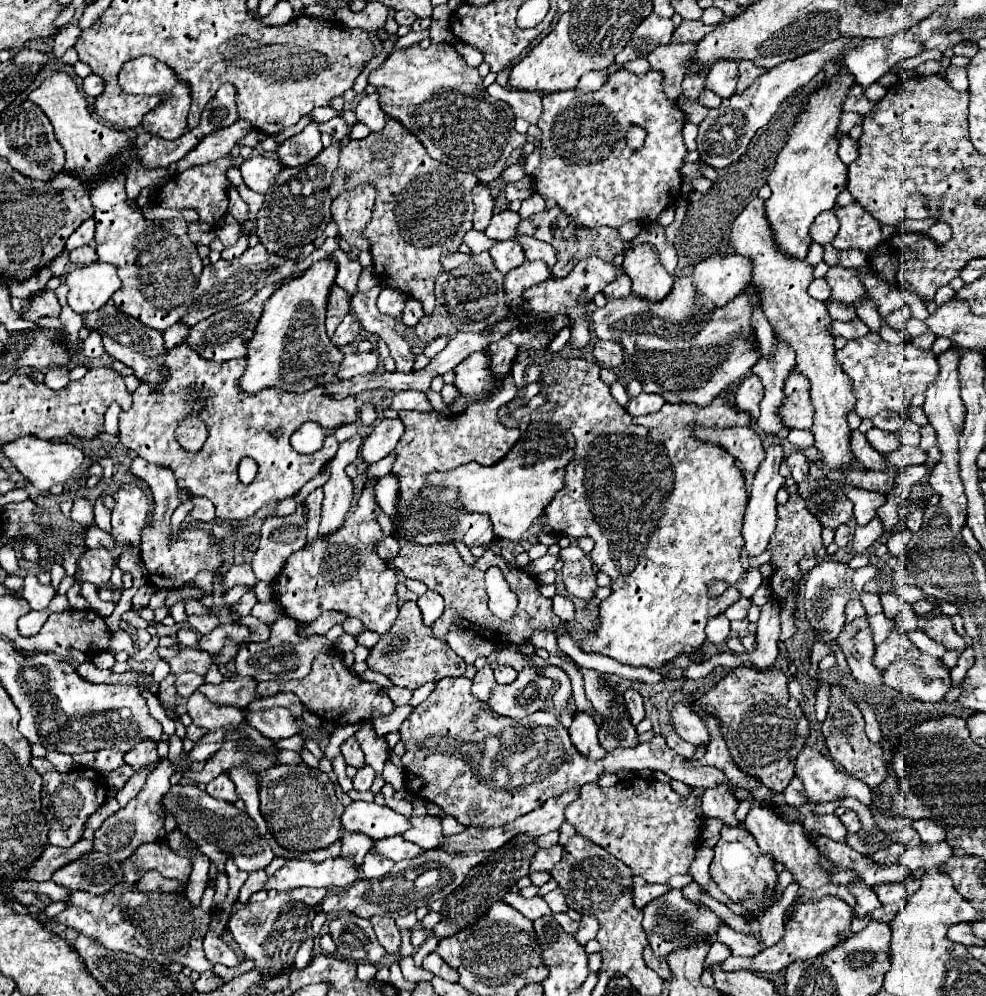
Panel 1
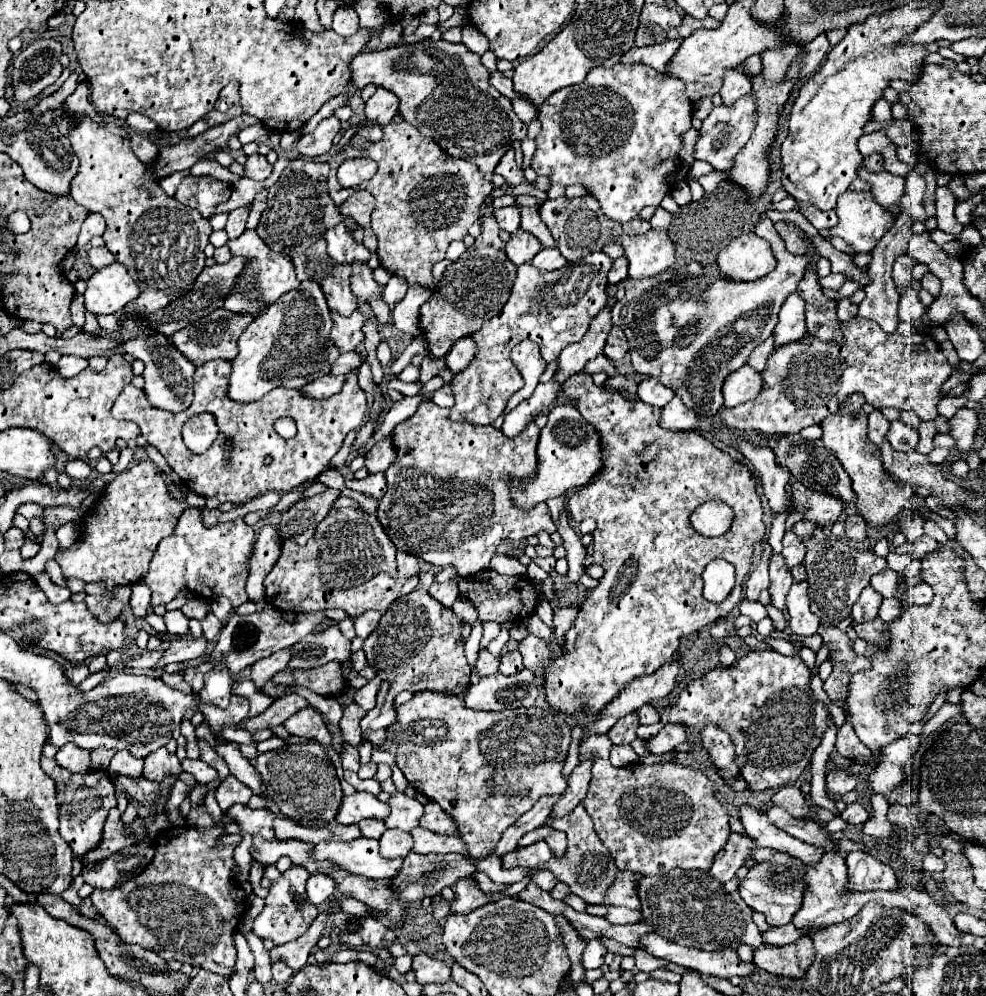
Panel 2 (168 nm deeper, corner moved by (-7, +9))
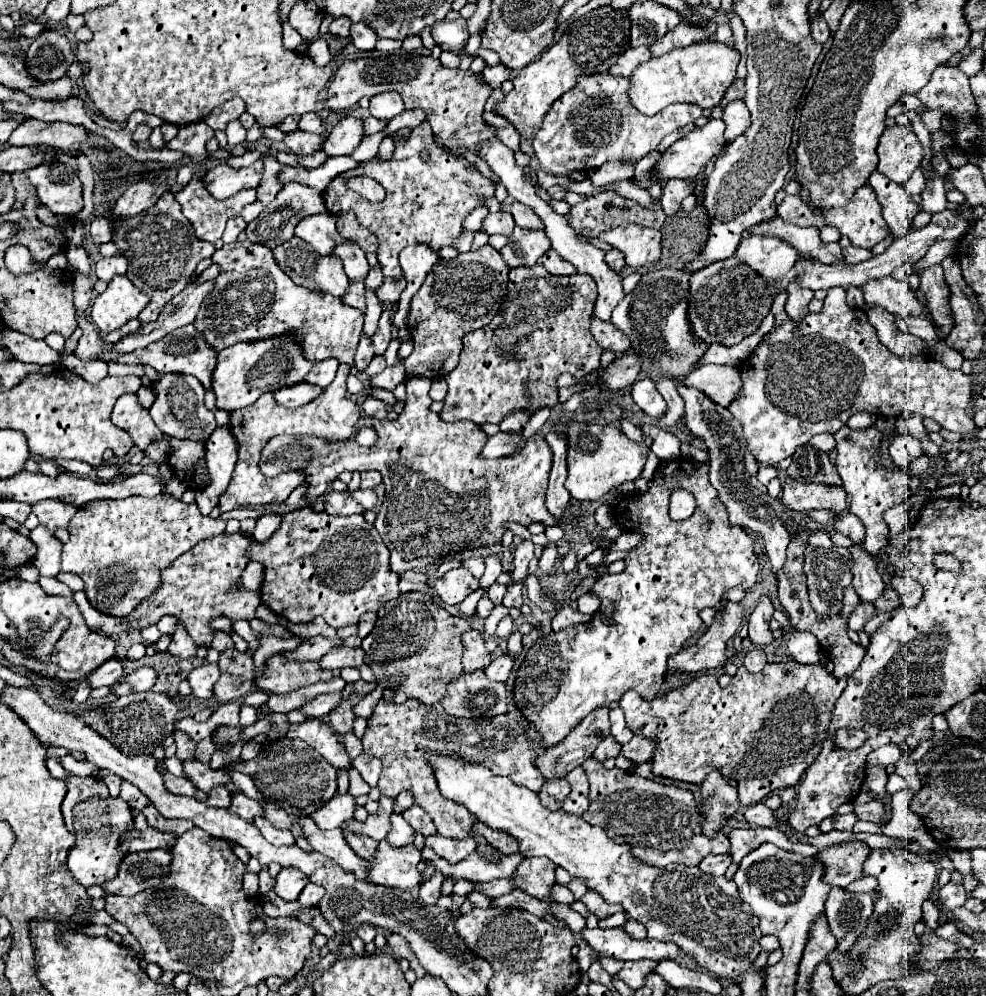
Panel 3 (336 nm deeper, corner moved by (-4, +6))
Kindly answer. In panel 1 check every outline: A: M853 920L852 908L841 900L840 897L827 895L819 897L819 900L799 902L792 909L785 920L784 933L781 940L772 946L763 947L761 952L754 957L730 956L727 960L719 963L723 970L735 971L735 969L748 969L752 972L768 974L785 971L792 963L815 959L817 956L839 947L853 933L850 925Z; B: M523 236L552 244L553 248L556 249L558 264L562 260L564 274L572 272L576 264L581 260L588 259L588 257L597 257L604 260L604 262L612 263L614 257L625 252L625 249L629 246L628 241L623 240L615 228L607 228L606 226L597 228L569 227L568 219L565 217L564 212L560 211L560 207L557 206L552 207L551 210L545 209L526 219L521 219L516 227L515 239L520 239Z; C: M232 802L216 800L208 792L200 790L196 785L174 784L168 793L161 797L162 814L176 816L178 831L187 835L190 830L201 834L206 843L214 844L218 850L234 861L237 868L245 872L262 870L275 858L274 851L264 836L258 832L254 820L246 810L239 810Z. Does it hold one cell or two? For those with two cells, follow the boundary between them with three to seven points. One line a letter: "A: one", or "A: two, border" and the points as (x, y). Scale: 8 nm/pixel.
A: one
B: one
C: one

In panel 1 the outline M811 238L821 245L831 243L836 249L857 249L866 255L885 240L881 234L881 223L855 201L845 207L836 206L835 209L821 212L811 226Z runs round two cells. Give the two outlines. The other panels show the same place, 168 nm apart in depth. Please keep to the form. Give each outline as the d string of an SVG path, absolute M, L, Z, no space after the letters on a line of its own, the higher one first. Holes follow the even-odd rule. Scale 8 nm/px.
M855 201L845 207L835 207L840 229L831 245L839 250L857 249L869 254L885 240L881 223Z
M835 209L821 212L811 226L812 241L821 245L830 244L838 235L839 229L840 222Z

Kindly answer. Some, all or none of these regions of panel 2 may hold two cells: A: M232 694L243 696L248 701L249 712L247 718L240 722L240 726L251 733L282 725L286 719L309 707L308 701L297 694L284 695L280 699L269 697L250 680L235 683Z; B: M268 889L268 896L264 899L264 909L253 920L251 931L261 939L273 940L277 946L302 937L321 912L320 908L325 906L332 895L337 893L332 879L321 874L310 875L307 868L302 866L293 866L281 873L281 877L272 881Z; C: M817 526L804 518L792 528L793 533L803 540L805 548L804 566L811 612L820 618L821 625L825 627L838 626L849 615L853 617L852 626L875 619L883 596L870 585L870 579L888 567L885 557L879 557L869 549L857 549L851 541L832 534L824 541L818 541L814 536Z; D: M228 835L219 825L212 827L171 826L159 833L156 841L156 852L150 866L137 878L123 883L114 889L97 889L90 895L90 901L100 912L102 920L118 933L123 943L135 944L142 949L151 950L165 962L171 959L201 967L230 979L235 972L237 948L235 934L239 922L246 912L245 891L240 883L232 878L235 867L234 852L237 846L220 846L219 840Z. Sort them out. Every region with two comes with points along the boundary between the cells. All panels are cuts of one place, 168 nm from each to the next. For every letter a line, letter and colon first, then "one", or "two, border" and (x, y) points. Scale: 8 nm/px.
A: two, border (274, 699), (261, 714), (247, 718)
B: two, border (310, 875), (306, 879), (305, 893), (319, 908)
C: two, border (869, 585), (867, 584), (859, 592), (851, 607), (851, 615)
D: one

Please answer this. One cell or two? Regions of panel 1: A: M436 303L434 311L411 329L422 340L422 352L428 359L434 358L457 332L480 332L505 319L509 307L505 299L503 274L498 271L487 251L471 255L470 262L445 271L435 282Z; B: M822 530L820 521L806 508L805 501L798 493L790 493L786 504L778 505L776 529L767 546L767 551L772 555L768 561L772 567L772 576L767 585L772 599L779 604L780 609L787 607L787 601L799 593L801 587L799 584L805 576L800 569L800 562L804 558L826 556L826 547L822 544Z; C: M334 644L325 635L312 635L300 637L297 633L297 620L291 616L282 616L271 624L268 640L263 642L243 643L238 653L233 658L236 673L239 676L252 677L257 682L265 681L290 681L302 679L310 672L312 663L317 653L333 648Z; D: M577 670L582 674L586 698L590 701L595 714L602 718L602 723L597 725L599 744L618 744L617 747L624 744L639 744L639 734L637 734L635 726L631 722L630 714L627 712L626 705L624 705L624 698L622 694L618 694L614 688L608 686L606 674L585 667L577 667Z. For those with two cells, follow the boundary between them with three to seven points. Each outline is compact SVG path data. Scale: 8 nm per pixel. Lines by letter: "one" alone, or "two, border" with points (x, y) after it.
A: two, border (450, 337), (447, 334), (443, 334), (423, 346)
B: one
C: one
D: one

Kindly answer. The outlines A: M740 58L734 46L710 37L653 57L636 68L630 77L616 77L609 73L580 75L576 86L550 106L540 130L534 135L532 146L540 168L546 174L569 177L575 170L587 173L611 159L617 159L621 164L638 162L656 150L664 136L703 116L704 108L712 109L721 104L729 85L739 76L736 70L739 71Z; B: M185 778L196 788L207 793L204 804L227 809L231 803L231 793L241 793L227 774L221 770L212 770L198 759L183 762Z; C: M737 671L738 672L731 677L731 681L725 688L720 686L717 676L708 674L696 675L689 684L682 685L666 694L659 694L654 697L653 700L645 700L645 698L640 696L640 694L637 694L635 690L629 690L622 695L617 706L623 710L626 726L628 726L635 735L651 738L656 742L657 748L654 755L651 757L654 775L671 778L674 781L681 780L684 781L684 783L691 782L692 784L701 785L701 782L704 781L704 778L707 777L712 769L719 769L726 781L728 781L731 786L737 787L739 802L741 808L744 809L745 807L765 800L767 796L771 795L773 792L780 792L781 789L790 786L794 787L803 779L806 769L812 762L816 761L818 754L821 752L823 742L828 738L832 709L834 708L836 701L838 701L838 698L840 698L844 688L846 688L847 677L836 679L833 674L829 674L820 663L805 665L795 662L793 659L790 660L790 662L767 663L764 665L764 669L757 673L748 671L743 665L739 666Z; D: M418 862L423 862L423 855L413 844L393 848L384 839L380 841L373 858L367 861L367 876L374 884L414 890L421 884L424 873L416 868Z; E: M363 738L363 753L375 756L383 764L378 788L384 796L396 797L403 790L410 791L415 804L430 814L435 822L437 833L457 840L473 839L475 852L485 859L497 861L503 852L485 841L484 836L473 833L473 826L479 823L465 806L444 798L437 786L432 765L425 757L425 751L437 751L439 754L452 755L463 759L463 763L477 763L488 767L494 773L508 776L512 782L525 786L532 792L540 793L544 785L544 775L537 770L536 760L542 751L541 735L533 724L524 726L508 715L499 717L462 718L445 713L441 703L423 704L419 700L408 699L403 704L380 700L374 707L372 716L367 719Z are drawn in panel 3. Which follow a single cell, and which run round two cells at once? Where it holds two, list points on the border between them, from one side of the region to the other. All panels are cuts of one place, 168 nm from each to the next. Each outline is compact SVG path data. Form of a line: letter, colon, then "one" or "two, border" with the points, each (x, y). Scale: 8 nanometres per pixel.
A: two, border (629, 77), (628, 97), (641, 113), (653, 115), (674, 101), (685, 101), (703, 108)
B: two, border (207, 793), (214, 785), (219, 783), (222, 783), (230, 793)
C: one
D: one
E: one

